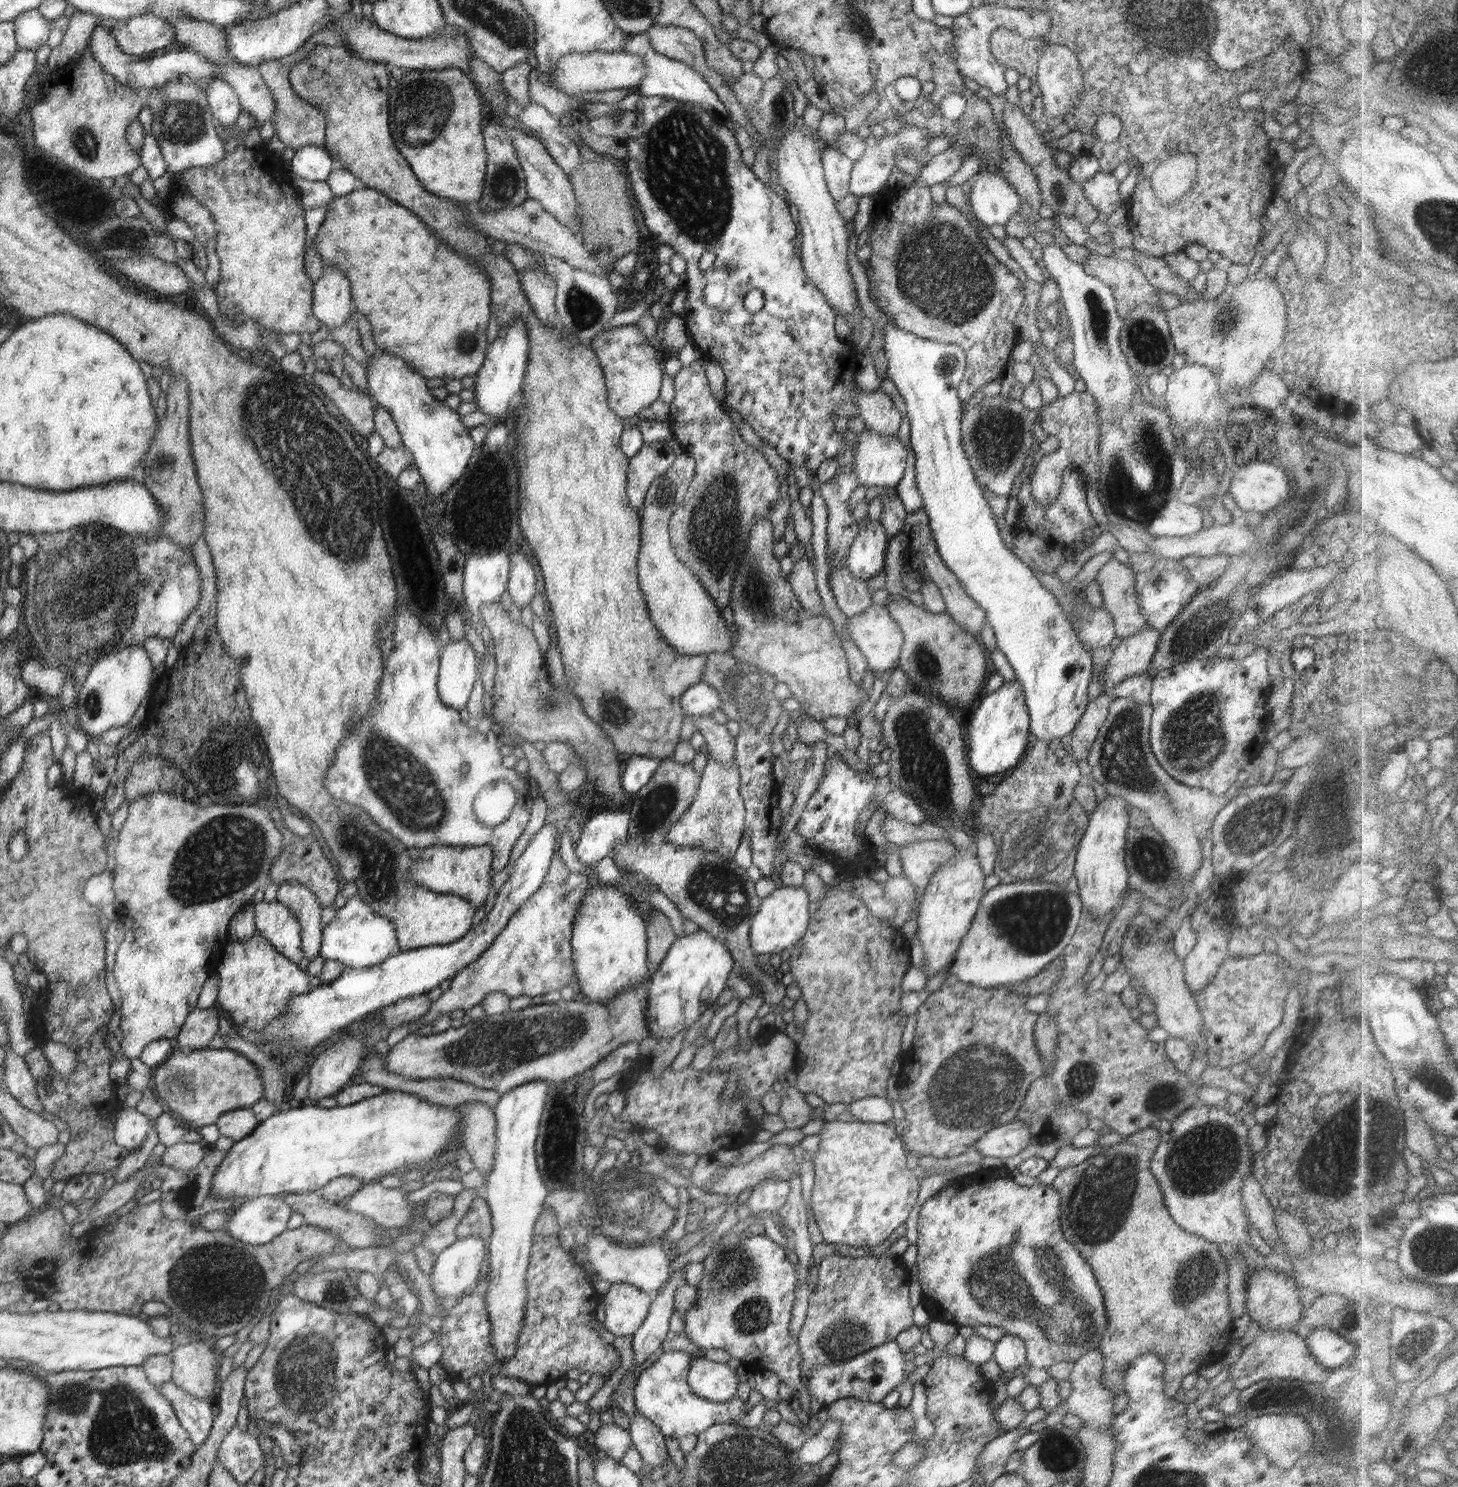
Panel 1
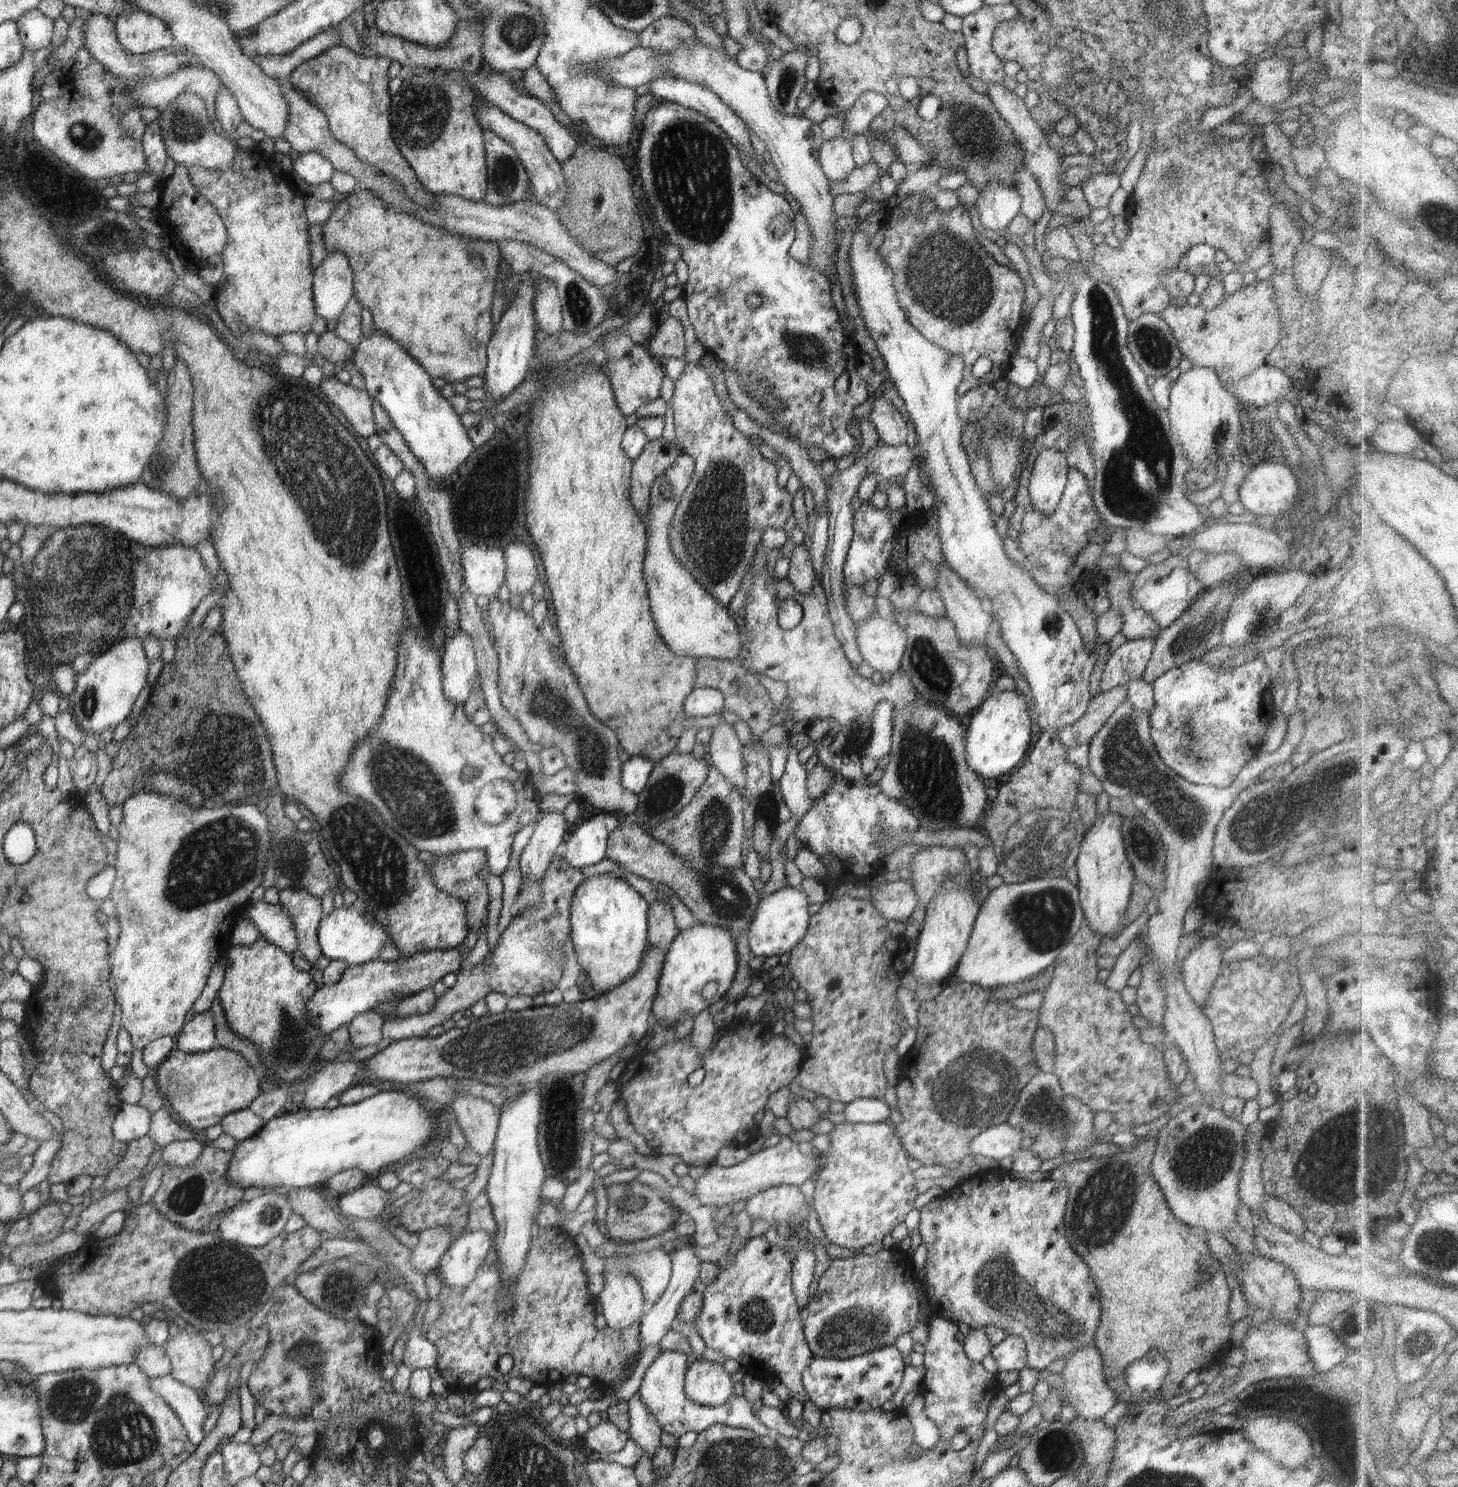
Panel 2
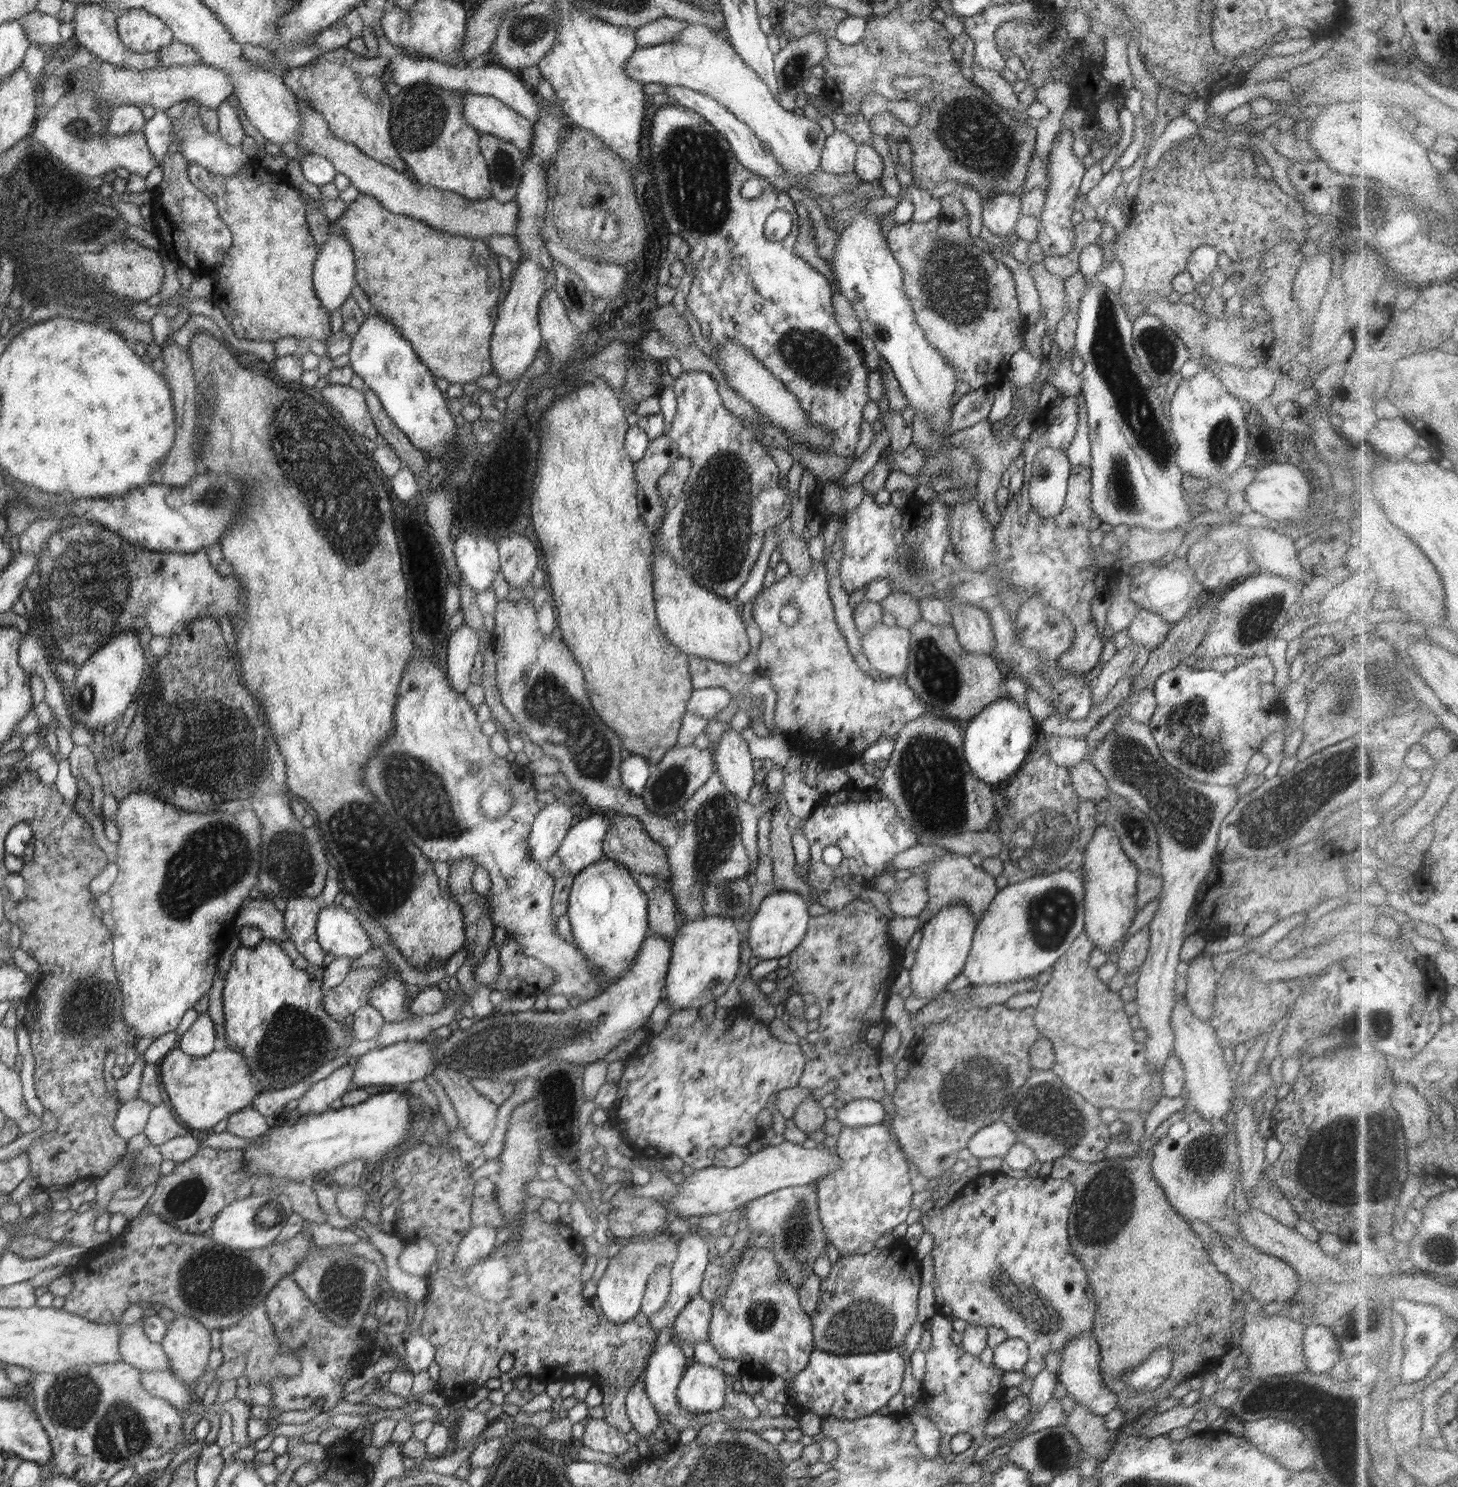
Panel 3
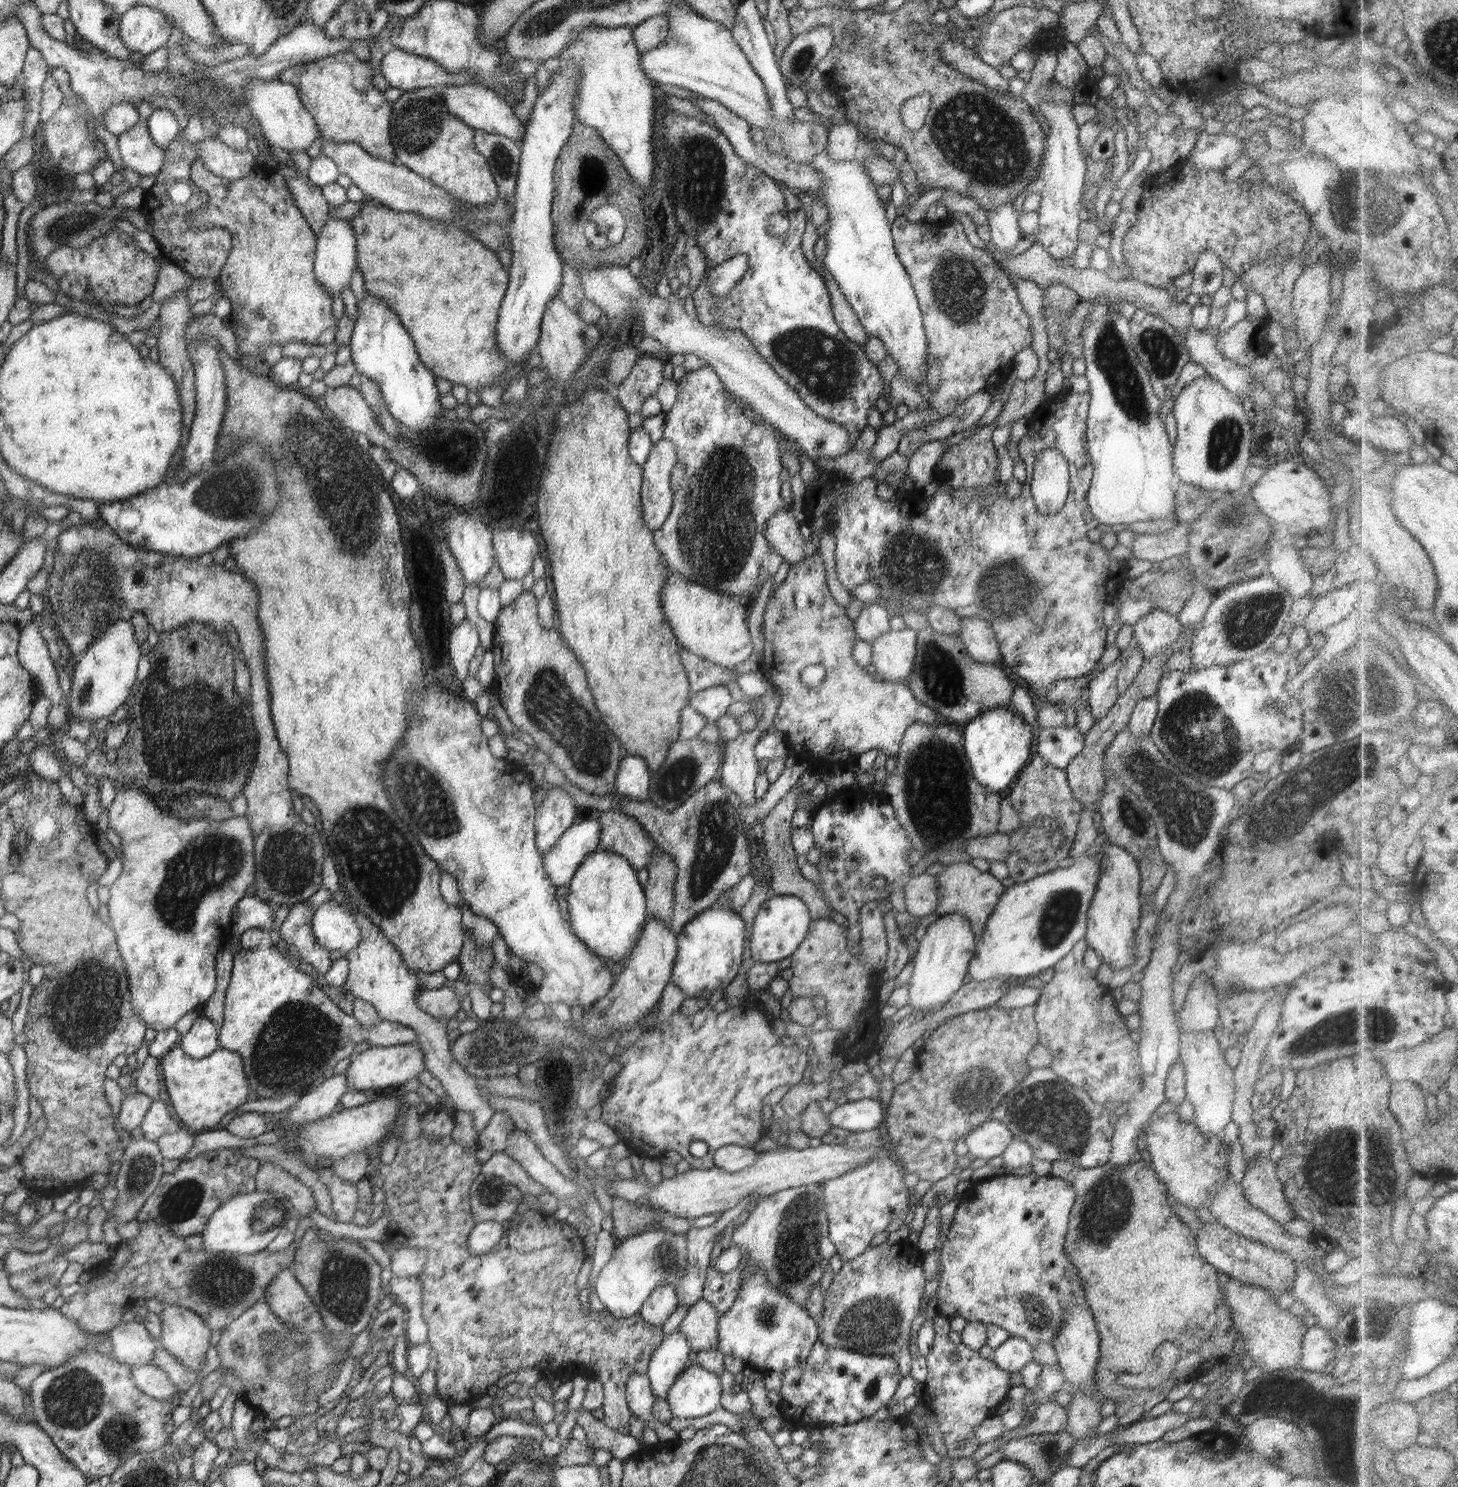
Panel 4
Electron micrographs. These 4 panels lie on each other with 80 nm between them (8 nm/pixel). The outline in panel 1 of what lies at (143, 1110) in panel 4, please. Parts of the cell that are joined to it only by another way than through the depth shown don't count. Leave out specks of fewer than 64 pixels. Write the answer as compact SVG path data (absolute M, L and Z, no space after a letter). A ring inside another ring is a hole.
M123 1106L118 1114L118 1120L114 1123L117 1144L130 1153L142 1147L152 1130L150 1118L138 1112L136 1108Z

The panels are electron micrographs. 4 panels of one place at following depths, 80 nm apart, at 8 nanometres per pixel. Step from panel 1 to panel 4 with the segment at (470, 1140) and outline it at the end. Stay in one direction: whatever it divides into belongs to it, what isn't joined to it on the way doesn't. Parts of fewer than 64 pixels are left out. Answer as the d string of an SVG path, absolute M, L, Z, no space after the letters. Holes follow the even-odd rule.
M351 908L349 910L356 917L363 937L361 943L354 950L345 954L345 957L349 962L349 973L346 982L341 986L341 990L344 992L348 991L355 998L361 998L364 1002L374 1006L378 1011L381 1020L408 1025L418 1032L418 1039L414 1044L418 1045L425 1054L427 1070L431 1072L433 1078L438 1079L440 1083L442 1083L442 1086L450 1097L450 1100L452 1100L452 1105L454 1105L456 1111L472 1114L472 1124L474 1125L474 1129L476 1129L479 1134L482 1133L482 1130L488 1123L490 1123L492 1117L494 1117L495 1110L492 1110L492 1107L488 1106L488 1102L484 1100L484 1096L480 1096L478 1078L472 1076L465 1068L462 1068L454 1058L452 1058L450 1038L446 1035L447 1023L430 1016L430 1014L424 1012L419 1007L416 999L416 994L419 994L418 988L421 987L418 983L418 977L416 977L416 975L410 971L410 968L405 965L400 951L384 936L381 928L376 926L362 910L357 912L353 912Z

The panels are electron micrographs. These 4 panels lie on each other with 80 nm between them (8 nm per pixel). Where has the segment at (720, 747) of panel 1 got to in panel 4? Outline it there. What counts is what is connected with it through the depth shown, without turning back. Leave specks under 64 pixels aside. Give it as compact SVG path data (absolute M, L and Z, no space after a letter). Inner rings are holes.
M757 726L752 731L746 731L735 736L734 740L723 742L724 756L718 772L718 779L726 788L731 788L740 798L743 805L749 807L758 799L755 796L755 779L758 776L758 759L756 759L754 750L758 740L764 734L762 729Z

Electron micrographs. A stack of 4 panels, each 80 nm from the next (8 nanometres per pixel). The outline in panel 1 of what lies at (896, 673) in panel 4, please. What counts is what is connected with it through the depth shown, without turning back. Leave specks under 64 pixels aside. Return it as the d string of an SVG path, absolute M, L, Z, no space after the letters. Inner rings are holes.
M873 604L866 612L851 616L847 632L866 658L868 670L880 675L898 667L904 634L886 608Z

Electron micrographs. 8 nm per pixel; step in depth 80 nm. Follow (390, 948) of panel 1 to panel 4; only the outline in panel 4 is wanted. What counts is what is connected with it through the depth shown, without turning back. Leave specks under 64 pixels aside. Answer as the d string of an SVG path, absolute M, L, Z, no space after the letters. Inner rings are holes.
M334 900L315 909L311 925L318 942L330 951L338 950L342 957L354 950L363 937L354 914L345 904L338 904Z

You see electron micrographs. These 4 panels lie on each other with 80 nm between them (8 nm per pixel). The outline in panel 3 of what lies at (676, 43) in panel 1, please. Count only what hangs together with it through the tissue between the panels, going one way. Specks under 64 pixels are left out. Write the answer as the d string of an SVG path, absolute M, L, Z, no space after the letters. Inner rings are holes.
M664 16L635 29L638 50L656 48L678 36L687 24L672 17Z

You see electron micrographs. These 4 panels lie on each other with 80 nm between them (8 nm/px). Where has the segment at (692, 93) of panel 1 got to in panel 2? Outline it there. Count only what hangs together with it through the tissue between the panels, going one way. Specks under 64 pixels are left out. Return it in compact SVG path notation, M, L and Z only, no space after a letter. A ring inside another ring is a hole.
M664 75L651 80L649 85L649 93L653 94L656 98L697 110L706 118L713 120L714 124L718 124L718 128L722 129L726 136L730 138L730 142L740 152L741 158L751 158L751 160L756 162L757 166L757 159L752 148L747 125L713 90L710 90L709 86L704 86L702 83L688 82L682 77L665 77Z

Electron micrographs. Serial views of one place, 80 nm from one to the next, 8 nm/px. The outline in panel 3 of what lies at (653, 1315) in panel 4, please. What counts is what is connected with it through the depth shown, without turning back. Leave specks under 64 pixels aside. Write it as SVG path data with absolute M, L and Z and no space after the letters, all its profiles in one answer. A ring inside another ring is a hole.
M660 1265L649 1276L646 1285L643 1311L648 1318L664 1308L670 1287L671 1268L668 1265Z

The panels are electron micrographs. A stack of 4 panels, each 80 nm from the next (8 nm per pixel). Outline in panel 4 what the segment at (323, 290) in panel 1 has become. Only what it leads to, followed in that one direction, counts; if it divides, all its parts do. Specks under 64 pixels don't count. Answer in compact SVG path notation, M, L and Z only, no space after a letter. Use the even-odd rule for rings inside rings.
M329 217L317 236L314 273L329 294L338 298L351 284L352 273L357 266L353 228L349 221Z

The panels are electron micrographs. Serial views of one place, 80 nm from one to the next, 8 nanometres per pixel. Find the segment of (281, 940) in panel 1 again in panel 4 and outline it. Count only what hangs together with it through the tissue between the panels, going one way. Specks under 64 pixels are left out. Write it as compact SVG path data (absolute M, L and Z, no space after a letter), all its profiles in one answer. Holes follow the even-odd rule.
M256 895L244 896L233 911L232 936L240 936L250 929L260 928L263 931L272 930L275 911L273 905Z

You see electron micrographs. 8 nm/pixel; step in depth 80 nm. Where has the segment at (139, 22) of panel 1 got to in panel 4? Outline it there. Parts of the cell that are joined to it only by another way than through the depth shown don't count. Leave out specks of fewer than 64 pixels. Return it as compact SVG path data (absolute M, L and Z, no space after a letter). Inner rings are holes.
M137 6L120 15L120 37L129 49L147 55L169 42L170 22L157 8Z

